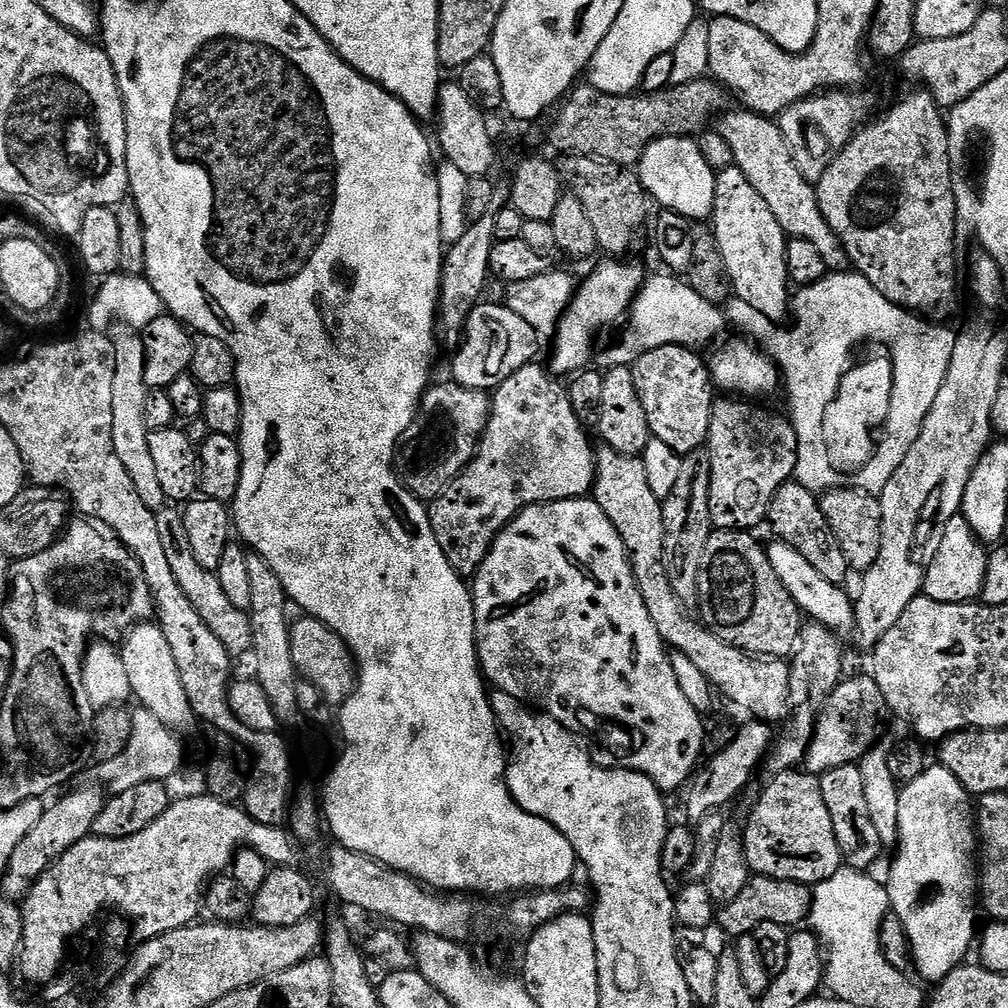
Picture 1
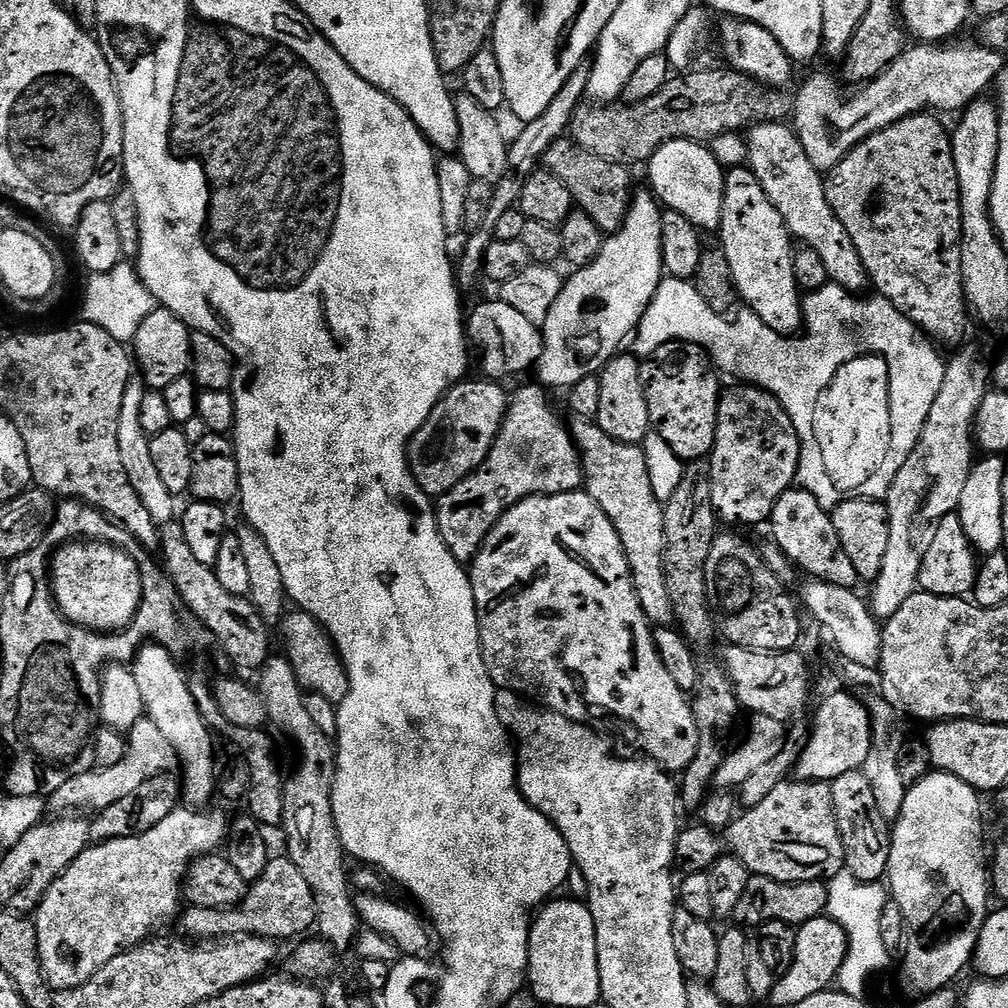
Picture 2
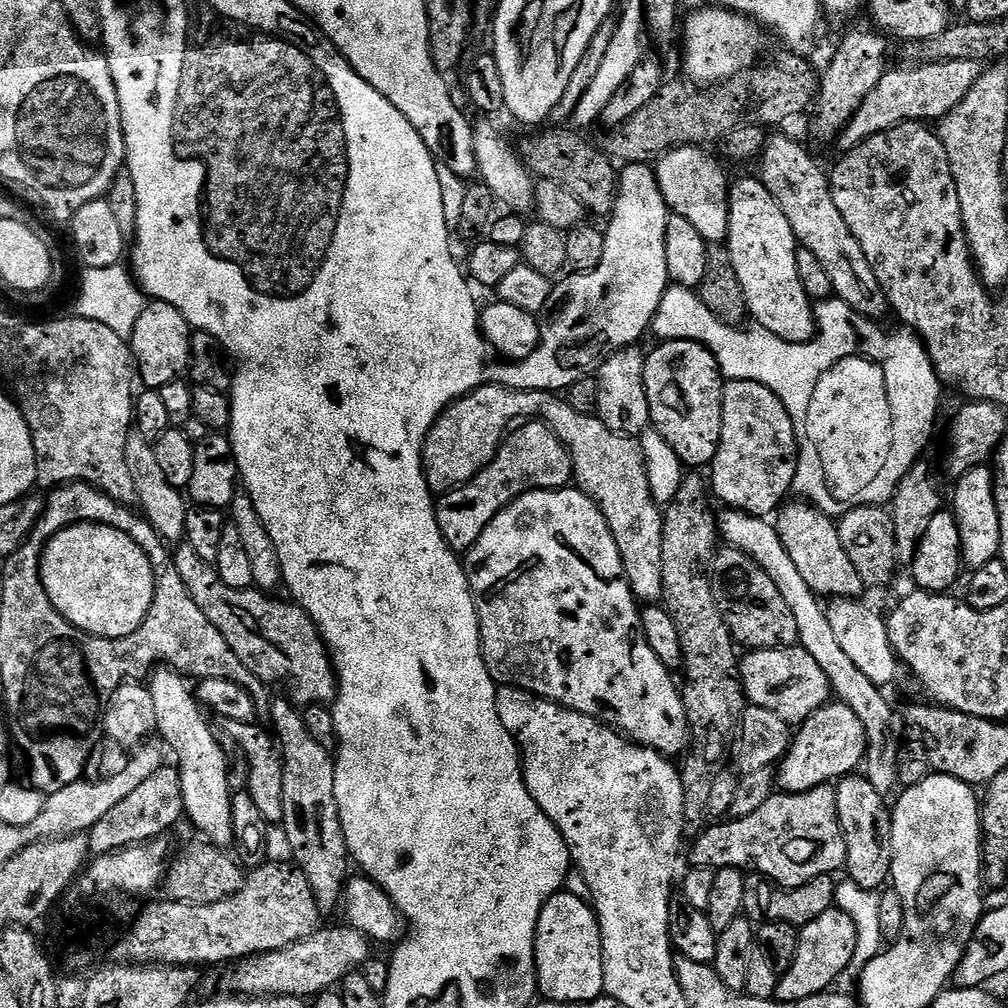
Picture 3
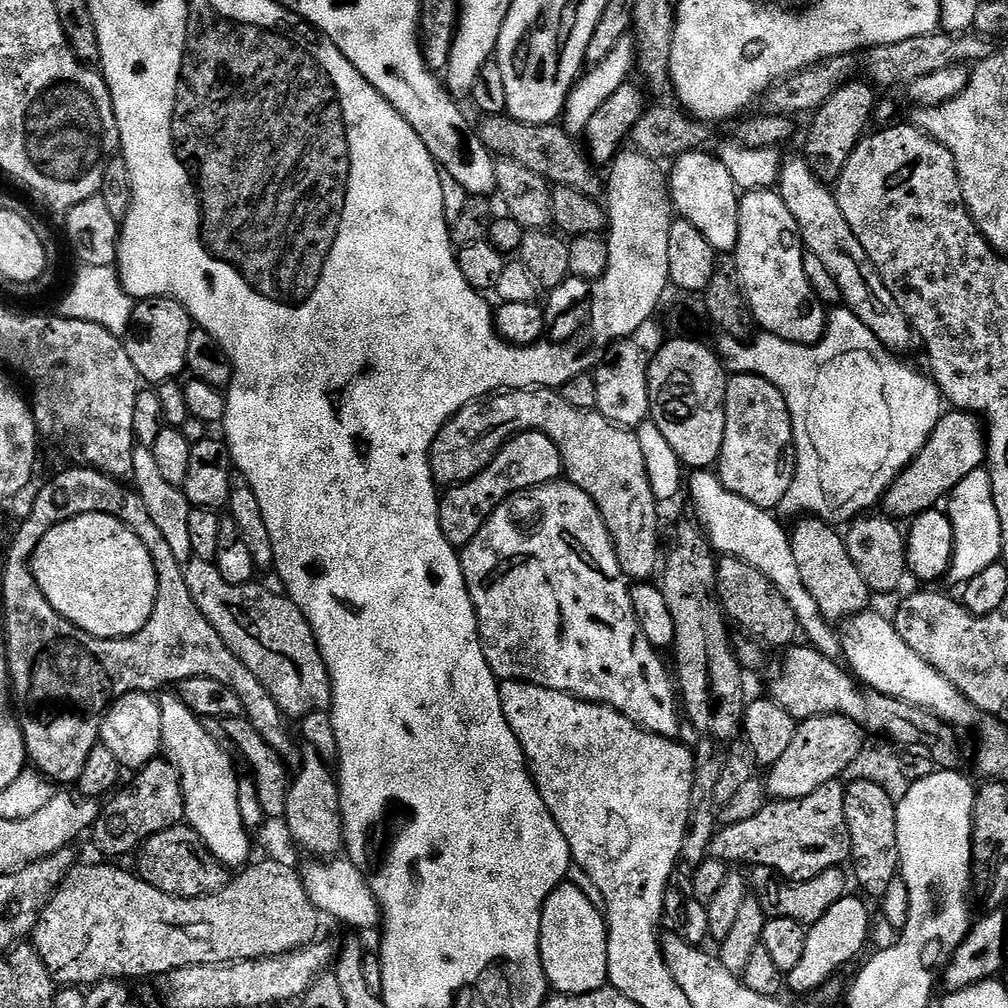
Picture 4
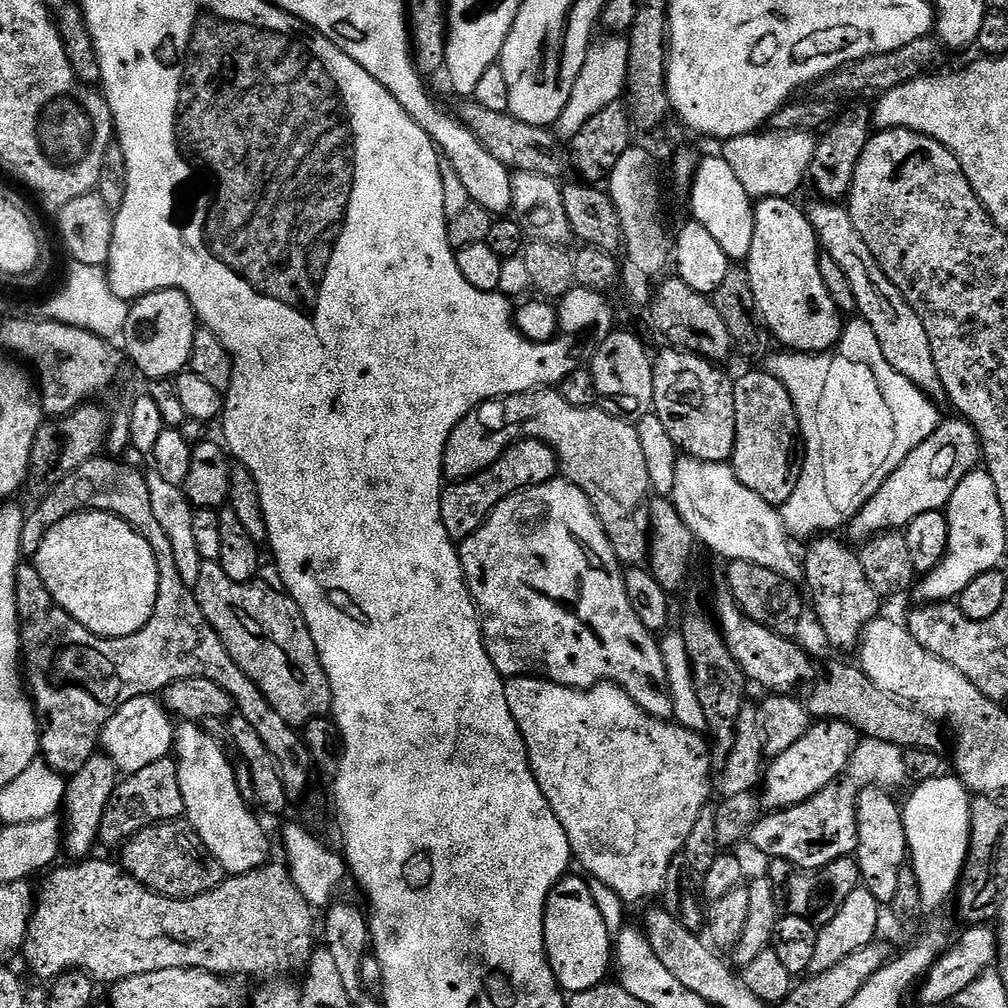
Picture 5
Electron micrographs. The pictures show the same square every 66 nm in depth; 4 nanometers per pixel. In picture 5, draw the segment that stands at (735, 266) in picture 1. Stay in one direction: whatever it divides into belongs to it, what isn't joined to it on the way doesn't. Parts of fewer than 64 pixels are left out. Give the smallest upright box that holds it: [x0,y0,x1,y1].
[746,196,842,352]

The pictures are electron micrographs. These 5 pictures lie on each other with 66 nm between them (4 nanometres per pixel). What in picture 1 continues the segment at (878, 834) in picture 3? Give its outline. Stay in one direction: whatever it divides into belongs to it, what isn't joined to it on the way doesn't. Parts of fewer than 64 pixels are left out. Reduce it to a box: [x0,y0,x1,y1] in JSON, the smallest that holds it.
[819,764,886,870]

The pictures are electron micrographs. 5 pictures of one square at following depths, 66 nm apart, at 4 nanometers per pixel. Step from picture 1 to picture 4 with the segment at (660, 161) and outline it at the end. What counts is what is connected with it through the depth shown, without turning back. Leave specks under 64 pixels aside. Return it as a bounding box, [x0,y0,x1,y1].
[670,151,740,253]

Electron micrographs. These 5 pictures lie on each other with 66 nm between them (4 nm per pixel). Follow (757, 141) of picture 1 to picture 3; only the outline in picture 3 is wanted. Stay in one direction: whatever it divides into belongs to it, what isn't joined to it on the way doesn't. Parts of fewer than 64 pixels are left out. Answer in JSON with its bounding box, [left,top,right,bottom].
[758,135,890,318]

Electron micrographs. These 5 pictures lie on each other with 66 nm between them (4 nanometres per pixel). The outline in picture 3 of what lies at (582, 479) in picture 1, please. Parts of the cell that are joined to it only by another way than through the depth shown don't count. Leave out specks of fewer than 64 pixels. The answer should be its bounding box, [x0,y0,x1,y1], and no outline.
[436,422,573,554]

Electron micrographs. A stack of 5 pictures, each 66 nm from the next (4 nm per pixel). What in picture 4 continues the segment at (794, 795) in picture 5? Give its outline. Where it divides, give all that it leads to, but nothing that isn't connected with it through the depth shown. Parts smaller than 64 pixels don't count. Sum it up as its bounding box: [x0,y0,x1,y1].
[767,716,866,800]

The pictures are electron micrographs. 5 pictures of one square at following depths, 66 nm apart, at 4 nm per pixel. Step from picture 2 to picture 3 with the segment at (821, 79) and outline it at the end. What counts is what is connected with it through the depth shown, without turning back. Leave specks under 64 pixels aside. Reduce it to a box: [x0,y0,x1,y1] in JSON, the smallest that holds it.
[838,60,982,154]

